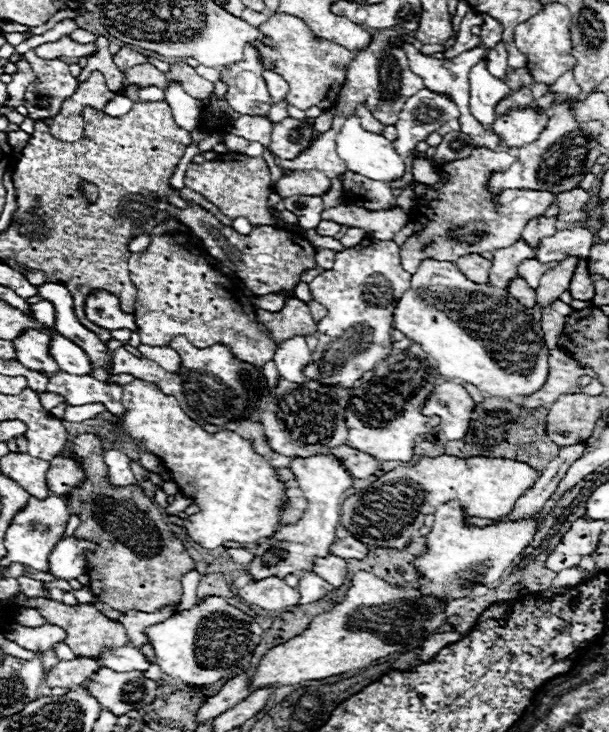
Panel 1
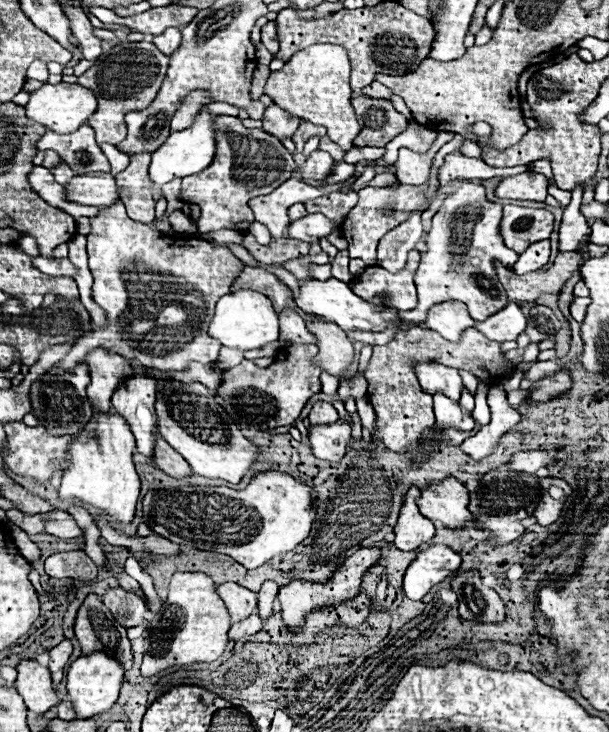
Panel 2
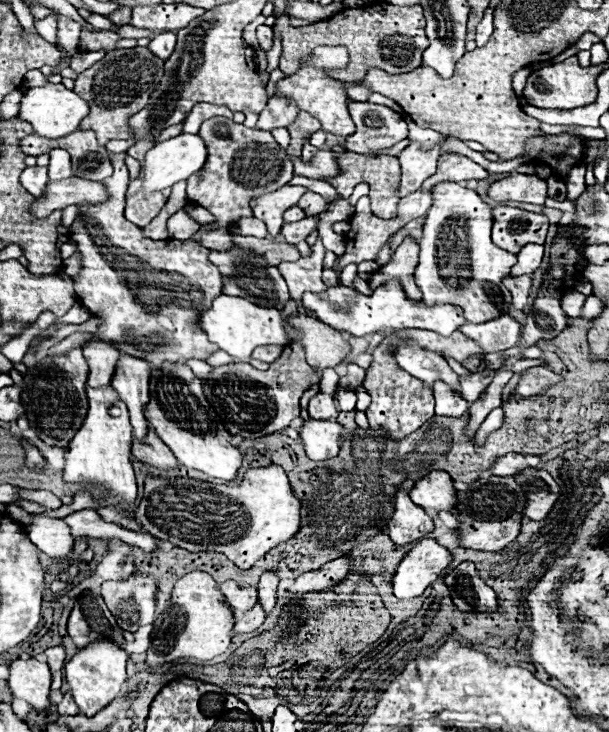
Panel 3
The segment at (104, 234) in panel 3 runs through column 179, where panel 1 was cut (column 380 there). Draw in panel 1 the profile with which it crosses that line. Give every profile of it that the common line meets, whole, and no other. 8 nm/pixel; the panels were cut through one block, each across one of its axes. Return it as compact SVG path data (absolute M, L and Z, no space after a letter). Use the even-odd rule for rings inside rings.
M368 236L360 244L338 252L332 270L322 272L310 282L312 298L324 304L328 314L318 322L318 346L304 370L306 378L350 388L364 372L390 356L394 346L390 336L392 310L410 288L410 278L412 274L402 268L398 244L394 242Z

